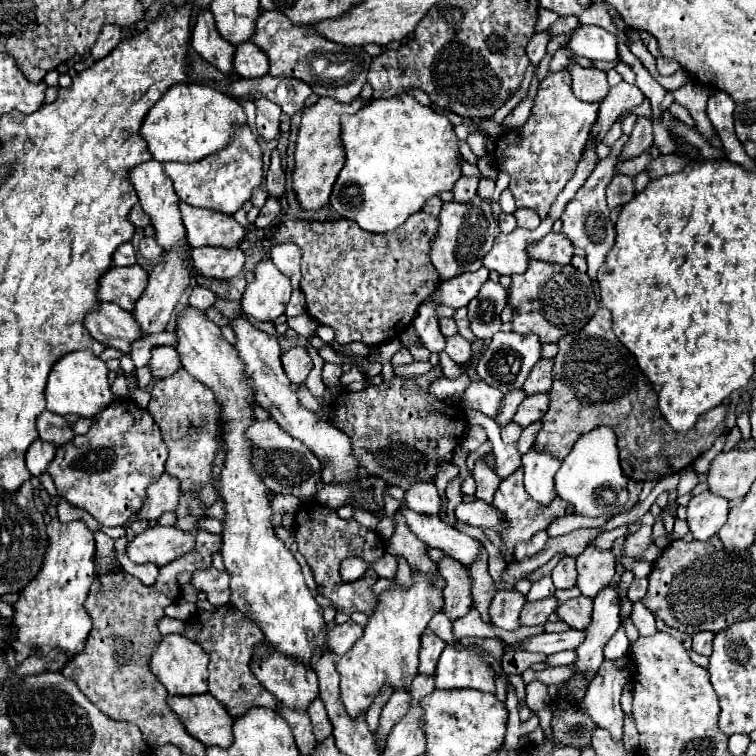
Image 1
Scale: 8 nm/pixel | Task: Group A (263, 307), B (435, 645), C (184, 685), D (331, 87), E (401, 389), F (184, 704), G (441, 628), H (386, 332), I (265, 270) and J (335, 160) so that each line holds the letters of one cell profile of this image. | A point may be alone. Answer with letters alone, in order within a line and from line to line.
A I
B
C
D
E
F
G
H
J

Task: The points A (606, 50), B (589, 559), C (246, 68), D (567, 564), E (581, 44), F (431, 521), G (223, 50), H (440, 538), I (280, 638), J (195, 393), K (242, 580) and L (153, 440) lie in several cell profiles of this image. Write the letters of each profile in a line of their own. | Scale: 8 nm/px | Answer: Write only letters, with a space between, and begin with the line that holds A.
A E
B
C
D
F H
G
I K
J
L

